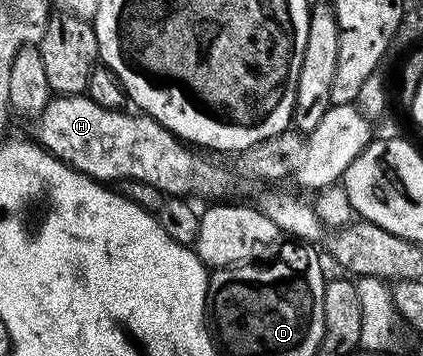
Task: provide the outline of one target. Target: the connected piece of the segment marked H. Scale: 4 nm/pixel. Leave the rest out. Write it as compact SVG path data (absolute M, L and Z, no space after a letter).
M84 95L81 97L60 97L56 96L47 106L45 111L37 118L37 125L39 125L39 137L37 137L38 144L42 145L52 157L63 161L66 165L75 169L79 173L91 178L93 181L100 183L115 183L111 181L140 181L143 185L152 185L155 189L160 189L161 192L167 193L168 198L171 199L196 199L195 197L215 197L211 199L219 199L223 193L223 189L227 189L231 185L232 178L229 176L228 170L218 169L215 165L210 165L203 156L189 148L184 142L180 141L178 137L172 135L168 129L163 125L159 125L151 117L146 115L136 115L131 111L109 111L105 107L97 107L97 103L93 103L90 97Z

